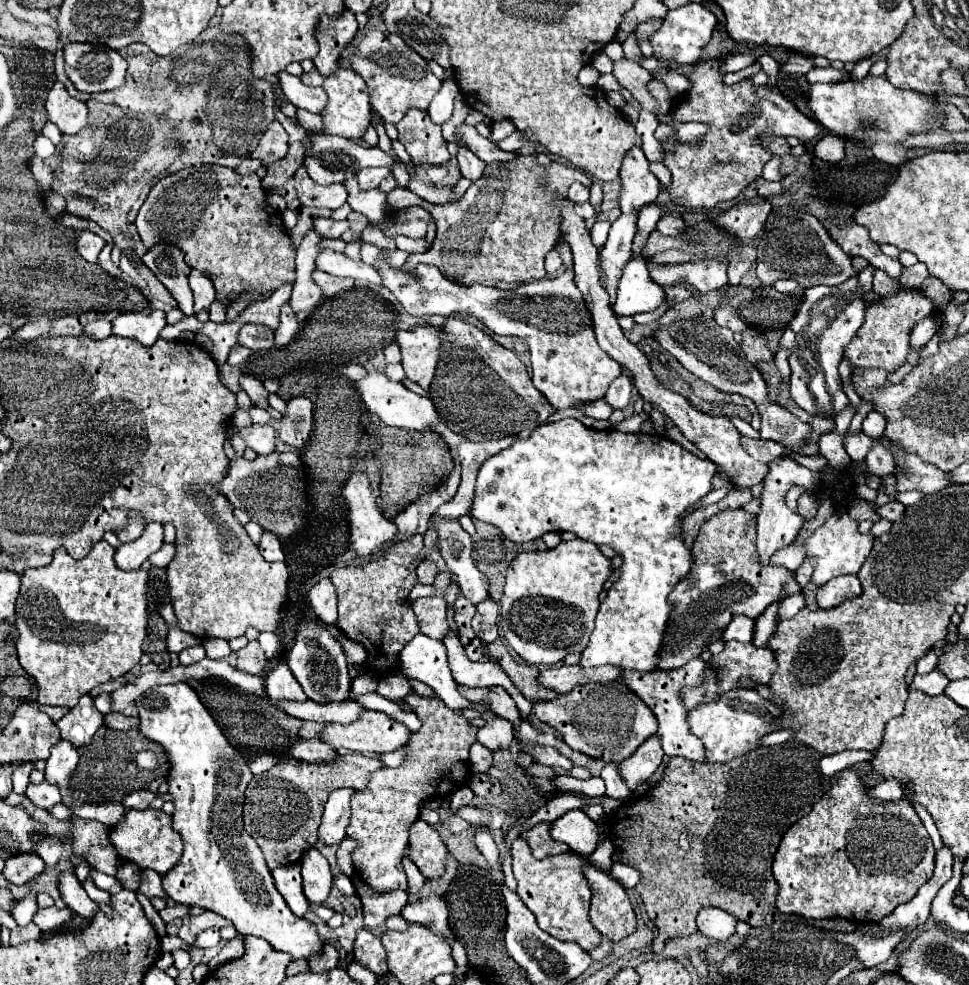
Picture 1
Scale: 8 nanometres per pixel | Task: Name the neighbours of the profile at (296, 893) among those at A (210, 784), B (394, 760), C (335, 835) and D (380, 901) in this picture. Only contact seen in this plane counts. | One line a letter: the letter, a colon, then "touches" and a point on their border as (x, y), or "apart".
A: touches (283, 897)
B: apart
C: apart
D: apart

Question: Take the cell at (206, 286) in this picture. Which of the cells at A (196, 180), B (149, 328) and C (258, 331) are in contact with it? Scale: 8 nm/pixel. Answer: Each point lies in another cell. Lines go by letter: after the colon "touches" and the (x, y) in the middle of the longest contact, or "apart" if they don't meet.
A: touches (207, 277)
B: apart
C: apart

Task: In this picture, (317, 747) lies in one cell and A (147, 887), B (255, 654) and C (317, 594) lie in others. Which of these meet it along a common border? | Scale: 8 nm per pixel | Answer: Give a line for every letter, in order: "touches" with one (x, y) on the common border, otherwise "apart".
A: apart
B: apart
C: apart

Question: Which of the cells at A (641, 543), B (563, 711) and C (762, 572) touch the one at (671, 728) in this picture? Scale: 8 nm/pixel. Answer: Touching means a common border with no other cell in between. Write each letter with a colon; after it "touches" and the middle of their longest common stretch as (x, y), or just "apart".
A: touches (638, 670)
B: touches (643, 703)
C: touches (677, 668)

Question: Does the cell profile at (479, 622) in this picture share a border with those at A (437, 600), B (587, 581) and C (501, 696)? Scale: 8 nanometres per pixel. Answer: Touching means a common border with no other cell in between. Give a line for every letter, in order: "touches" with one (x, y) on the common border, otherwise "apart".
A: apart
B: touches (498, 614)
C: apart

